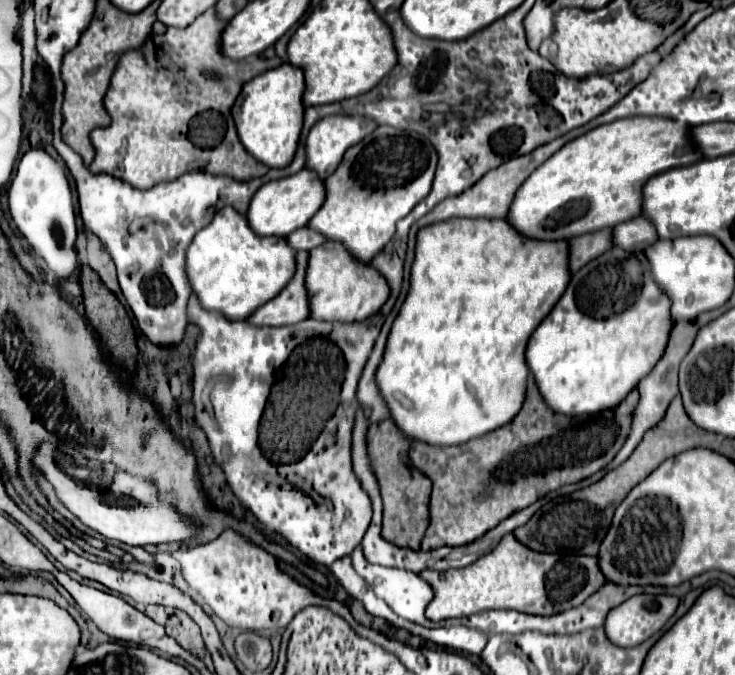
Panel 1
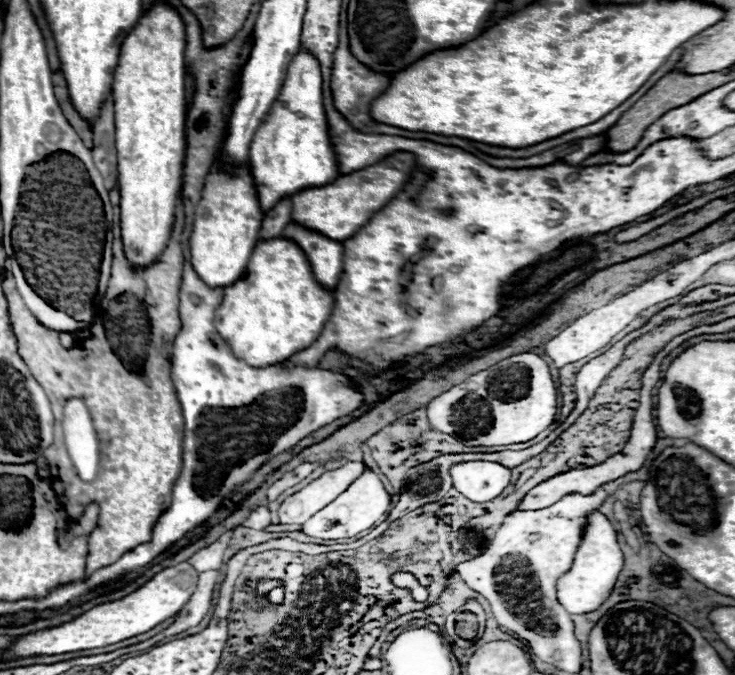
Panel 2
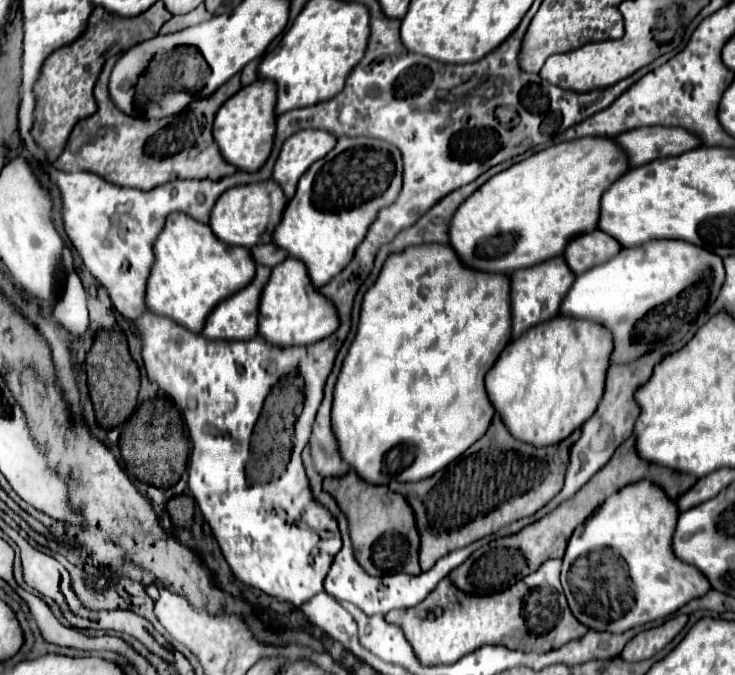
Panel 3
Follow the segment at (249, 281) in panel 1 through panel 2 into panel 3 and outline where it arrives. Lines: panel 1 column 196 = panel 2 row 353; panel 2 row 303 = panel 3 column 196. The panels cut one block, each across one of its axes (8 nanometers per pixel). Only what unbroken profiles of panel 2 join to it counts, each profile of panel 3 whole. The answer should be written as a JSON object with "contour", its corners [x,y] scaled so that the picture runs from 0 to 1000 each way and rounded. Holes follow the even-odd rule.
{"contour":[[[234,314],[210,359],[210,394],[199,421],[199,459],[229,468],[269,495],[283,462],[299,444],[332,427],[343,415],[343,403],[348,403],[348,391],[335,367],[310,367],[294,359],[294,350],[283,344],[283,332],[272,332],[248,314]]]}

